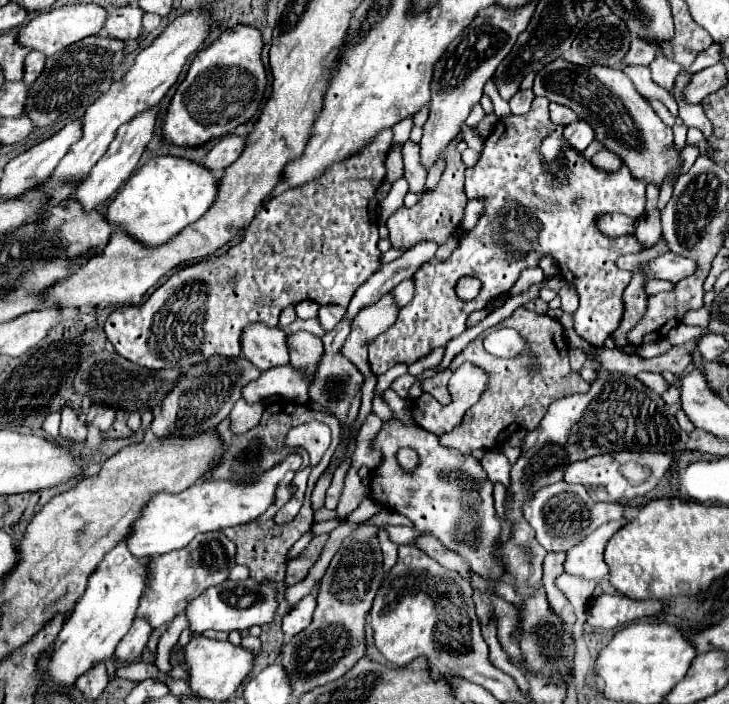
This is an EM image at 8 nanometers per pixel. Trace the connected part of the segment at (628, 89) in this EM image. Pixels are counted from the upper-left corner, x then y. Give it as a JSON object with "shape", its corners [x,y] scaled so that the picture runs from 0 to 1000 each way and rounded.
{"shape":[[[772,82],[759,85],[737,102],[731,119],[734,136],[783,153],[794,168],[808,173],[816,185],[816,199],[824,199],[833,213],[855,224],[857,236],[871,253],[909,261],[912,250],[931,236],[931,216],[923,210],[923,188],[896,159],[890,142],[879,136],[866,111],[846,97],[789,94]]]}

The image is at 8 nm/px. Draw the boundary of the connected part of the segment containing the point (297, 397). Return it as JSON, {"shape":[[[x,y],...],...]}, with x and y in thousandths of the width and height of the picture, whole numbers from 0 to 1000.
{"shape":[[[391,517],[385,523],[369,523],[369,528],[358,528],[350,543],[342,543],[333,551],[333,565],[342,574],[353,574],[361,565],[385,560],[405,574],[421,574],[421,548],[424,543],[418,543],[418,534],[413,534],[413,528],[407,528],[399,517]]]}

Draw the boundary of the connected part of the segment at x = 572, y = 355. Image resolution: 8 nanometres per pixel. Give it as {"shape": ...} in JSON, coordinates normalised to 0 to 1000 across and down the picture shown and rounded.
{"shape":[[[783,494],[781,499],[781,510],[783,524],[789,528],[794,528],[801,518],[801,514],[805,511],[802,503],[791,494]]]}

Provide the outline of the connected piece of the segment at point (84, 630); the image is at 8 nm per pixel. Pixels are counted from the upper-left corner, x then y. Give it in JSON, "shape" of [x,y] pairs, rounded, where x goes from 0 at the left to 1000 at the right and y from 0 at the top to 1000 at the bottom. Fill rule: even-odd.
{"shape":[[[174,767],[163,770],[152,784],[144,787],[133,810],[122,818],[119,838],[106,852],[100,875],[89,881],[86,895],[73,915],[73,926],[67,929],[70,940],[62,943],[62,938],[56,938],[56,949],[62,949],[59,969],[70,966],[75,974],[103,972],[103,966],[128,943],[155,932],[160,915],[177,898],[185,881],[193,841],[199,841],[199,807],[204,804],[204,795],[204,790],[199,795],[185,793],[174,778]]]}

